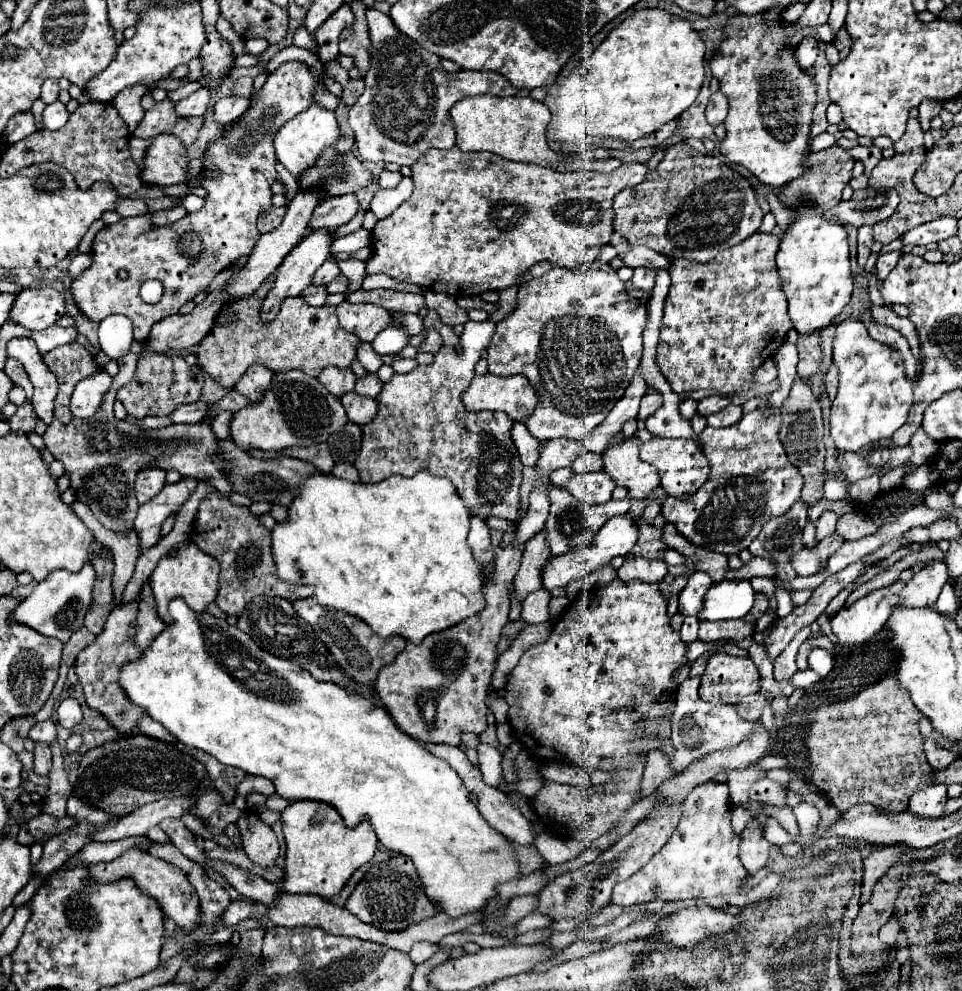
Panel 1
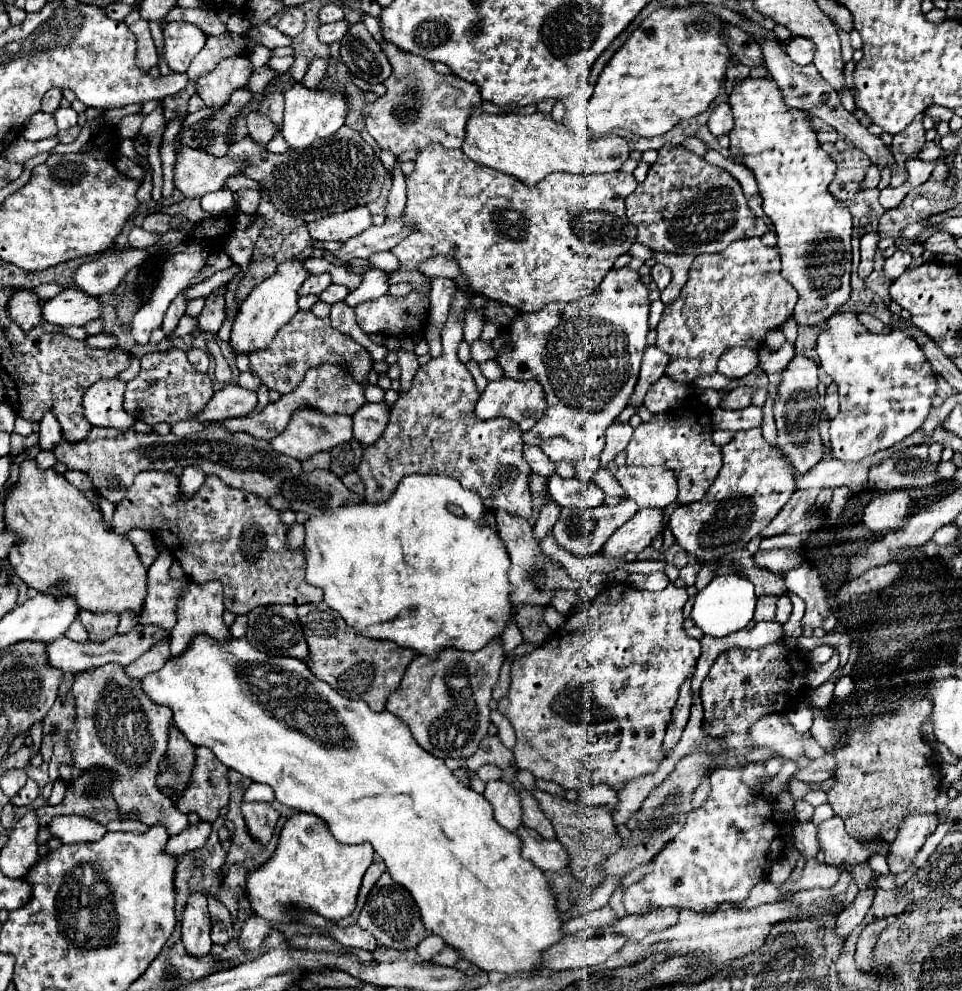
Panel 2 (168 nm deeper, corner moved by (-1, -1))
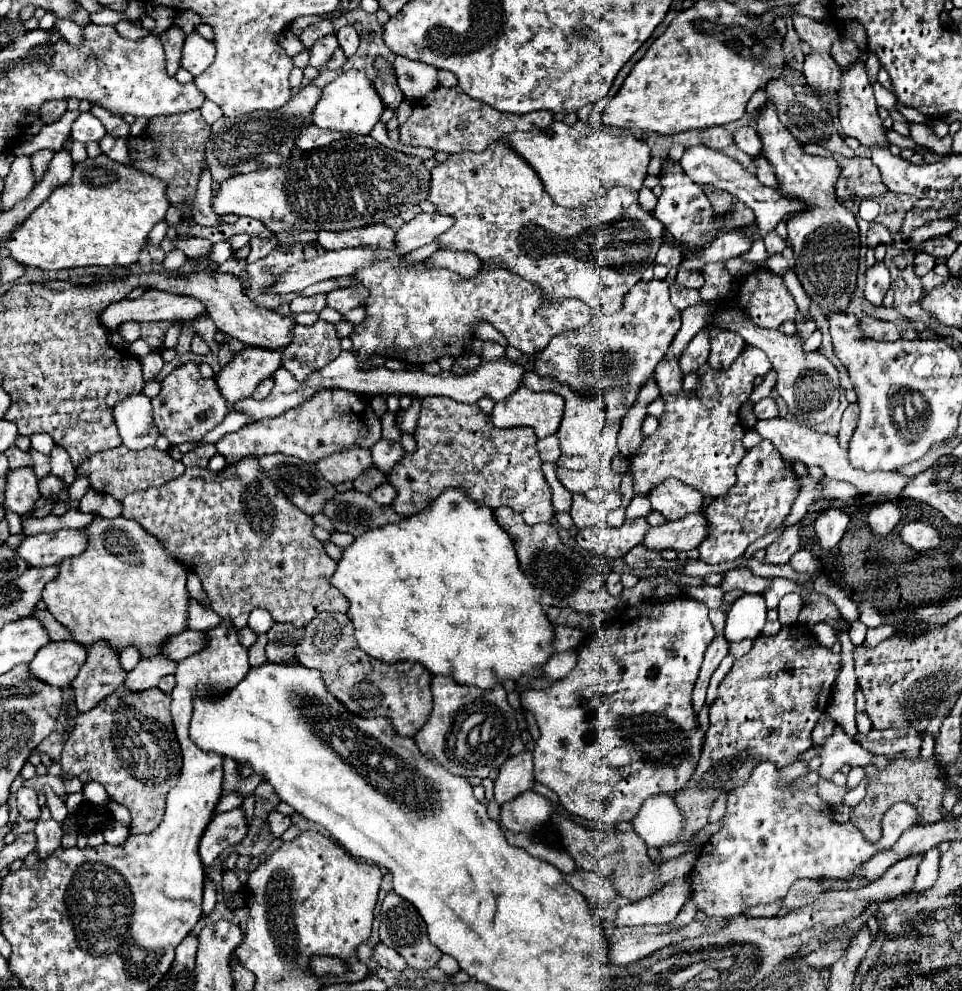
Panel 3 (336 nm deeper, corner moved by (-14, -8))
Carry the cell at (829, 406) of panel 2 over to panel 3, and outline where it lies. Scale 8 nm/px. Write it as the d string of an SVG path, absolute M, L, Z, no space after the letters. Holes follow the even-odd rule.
M848 404L848 408L842 414L840 432L838 432L838 440L842 448L848 448L848 440L852 436L852 430L856 428L856 420L858 420L858 404Z

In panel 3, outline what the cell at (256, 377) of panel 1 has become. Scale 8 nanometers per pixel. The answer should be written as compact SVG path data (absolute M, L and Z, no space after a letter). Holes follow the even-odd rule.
M266 378L264 382L260 382L260 384L256 386L252 398L254 398L254 400L262 400L262 398L266 398L266 396L270 394L272 388L274 388L274 380L272 380L272 378Z

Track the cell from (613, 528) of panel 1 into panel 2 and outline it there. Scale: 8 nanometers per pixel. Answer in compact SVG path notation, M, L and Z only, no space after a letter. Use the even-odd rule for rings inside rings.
M641 507L625 527L619 527L609 543L605 543L601 555L605 557L623 557L625 553L641 553L651 541L665 531L665 517L661 507Z

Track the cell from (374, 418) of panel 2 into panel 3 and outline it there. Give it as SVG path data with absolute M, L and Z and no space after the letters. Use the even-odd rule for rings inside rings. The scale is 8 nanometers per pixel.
M378 440L372 448L372 460L374 460L374 466L380 468L384 474L390 472L398 462L400 458L404 456L404 448L400 446L400 442L390 442L390 440Z

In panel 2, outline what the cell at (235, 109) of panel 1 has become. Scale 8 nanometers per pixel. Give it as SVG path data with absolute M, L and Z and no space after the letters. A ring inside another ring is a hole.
M251 111L245 115L245 119L247 119L247 127L249 127L249 137L253 137L253 141L267 145L275 137L277 125L269 117L265 117L257 111Z

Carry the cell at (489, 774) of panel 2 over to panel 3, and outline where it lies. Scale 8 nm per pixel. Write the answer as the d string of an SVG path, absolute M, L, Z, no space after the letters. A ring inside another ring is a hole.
M524 750L516 756L510 756L498 772L496 786L494 786L494 798L498 804L504 804L518 796L524 790L530 790L534 784L532 774L532 752Z

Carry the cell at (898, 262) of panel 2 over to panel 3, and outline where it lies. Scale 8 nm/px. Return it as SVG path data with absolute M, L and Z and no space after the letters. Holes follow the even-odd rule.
M920 252L920 254L916 254L916 258L914 258L914 272L918 274L918 276L924 276L926 272L930 272L932 268L934 268L934 256L930 256L930 254L926 254L926 252Z

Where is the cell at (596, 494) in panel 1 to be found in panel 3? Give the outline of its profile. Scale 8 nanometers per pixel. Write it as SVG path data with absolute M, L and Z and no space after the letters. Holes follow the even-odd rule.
M574 494L572 510L570 510L570 516L574 518L574 528L572 528L570 536L574 536L584 526L594 526L594 524L604 522L606 514L608 514L608 510L600 502L588 500L584 494Z

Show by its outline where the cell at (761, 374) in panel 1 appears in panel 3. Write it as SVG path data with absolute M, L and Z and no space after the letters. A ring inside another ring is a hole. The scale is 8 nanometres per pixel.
M762 398L760 402L754 404L754 414L756 418L776 418L778 416L776 402L772 398Z

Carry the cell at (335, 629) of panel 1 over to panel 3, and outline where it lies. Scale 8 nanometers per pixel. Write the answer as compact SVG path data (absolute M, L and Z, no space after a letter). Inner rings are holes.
M322 612L306 624L306 636L298 646L298 662L320 670L326 688L358 716L388 716L402 736L414 736L432 710L432 674L420 662L386 664L360 650L352 622L344 612Z

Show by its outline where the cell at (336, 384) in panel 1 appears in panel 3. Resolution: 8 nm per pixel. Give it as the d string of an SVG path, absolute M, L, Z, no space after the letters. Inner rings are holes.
M318 390L314 398L302 402L302 406L286 410L286 414L246 424L240 430L222 436L216 442L216 450L226 460L282 452L286 456L296 456L304 462L316 462L354 444L370 448L382 438L380 432L380 418L372 410L366 396L350 390Z

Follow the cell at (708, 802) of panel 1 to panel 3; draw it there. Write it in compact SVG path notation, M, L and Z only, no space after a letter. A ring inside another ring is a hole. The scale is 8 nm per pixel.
M760 762L742 786L728 792L728 808L722 818L722 828L702 846L696 864L688 876L692 878L688 900L692 900L698 912L702 912L704 916L728 918L742 914L744 906L770 904L778 898L784 898L798 878L848 880L854 876L854 870L858 870L858 866L864 866L864 862L878 854L878 850L888 850L890 846L894 846L904 830L918 824L918 812L910 804L894 804L886 812L886 824L882 824L884 836L876 844L870 844L852 824L836 824L832 820L830 806L820 800L814 786L810 786L808 790L794 790L792 786L780 788L778 782L780 776L776 766L770 762Z

